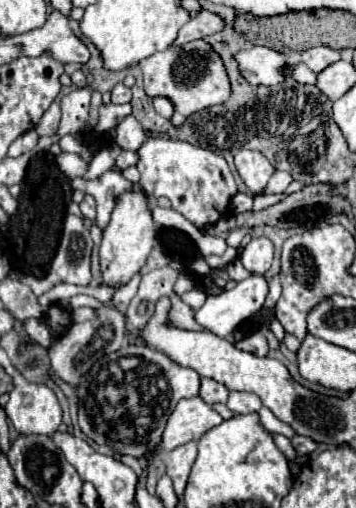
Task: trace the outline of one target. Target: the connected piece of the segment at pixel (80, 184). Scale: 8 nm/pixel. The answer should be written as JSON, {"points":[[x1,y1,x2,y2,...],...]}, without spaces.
{"points":[[109,169,109,171,105,171,97,179,73,179,71,181,71,187,95,197,95,201,97,201,97,217,95,217,95,223,101,229,105,229,107,223,109,223,109,217,111,217,111,211,115,207,117,197,123,191,131,189,133,185,121,175,119,169]]}

